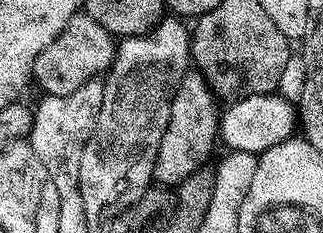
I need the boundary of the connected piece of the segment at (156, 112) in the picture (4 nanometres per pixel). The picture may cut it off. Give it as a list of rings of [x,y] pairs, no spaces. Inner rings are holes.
[[[166,17],[142,35],[123,38],[114,52],[114,62],[104,75],[104,101],[94,120],[94,132],[80,153],[80,197],[84,197],[87,216],[94,217],[103,211],[121,213],[135,207],[146,192],[151,190],[153,167],[160,149],[160,141],[168,126],[173,97],[192,67],[190,40],[192,31],[178,17]]]

